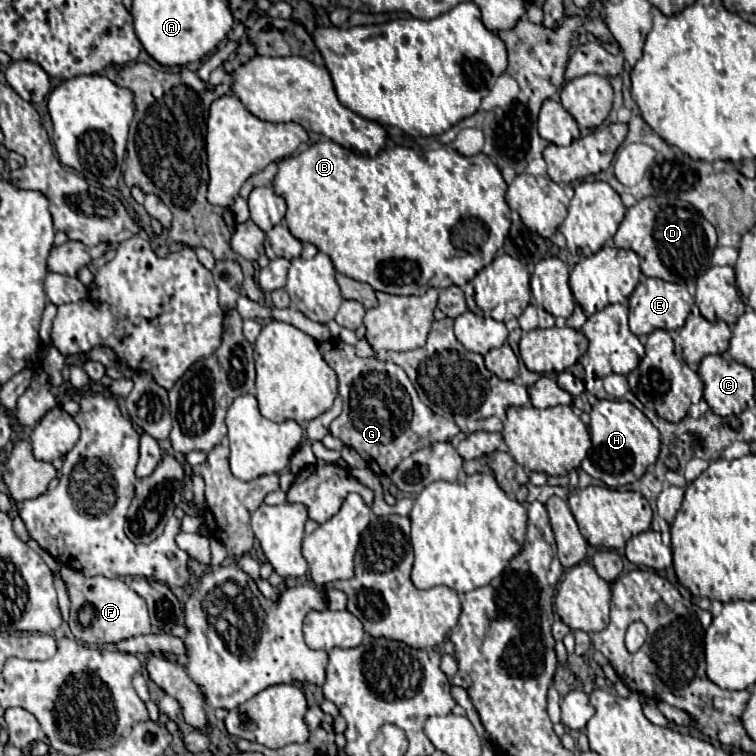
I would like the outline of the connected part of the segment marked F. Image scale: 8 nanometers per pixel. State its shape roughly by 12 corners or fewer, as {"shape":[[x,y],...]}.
{"shape":[[70,566],[72,634],[116,644],[150,634],[144,600],[122,580]]}

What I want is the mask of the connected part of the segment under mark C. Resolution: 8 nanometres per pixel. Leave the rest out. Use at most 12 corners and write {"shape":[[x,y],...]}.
{"shape":[[728,354],[706,356],[698,376],[718,416],[754,398],[754,372]]}

